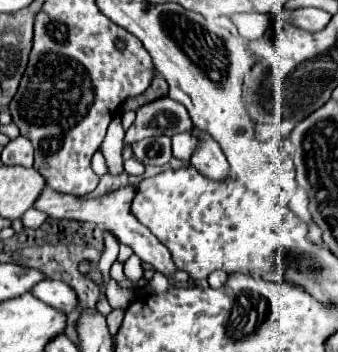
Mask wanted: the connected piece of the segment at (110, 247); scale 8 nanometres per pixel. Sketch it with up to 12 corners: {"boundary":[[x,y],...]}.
{"boundary":[[104,230],[104,252],[98,268],[104,274],[104,288],[110,280],[110,266],[118,258],[118,238]]}

